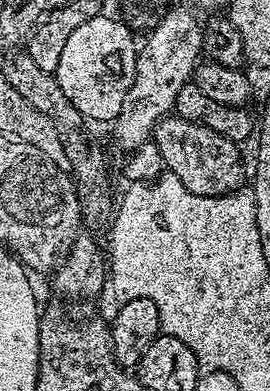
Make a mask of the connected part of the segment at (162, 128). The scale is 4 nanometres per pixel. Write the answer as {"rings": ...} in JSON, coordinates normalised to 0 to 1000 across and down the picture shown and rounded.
{"rings":[[[652,292],[607,294],[574,320],[559,358],[596,389],[622,442],[656,450],[715,499],[800,504],[896,473],[889,376],[748,315],[693,309]]]}

